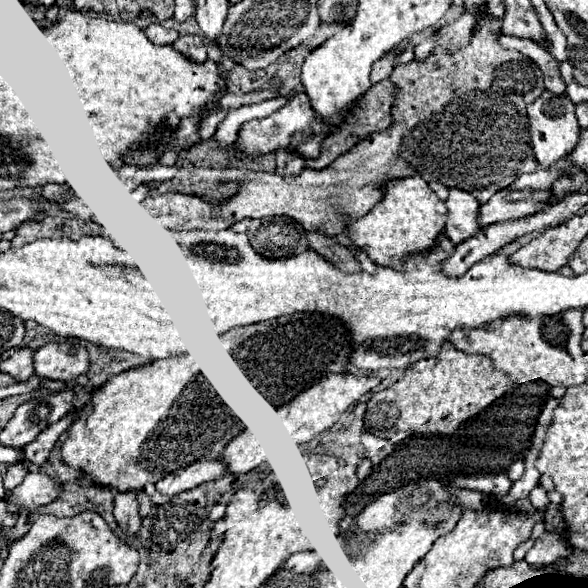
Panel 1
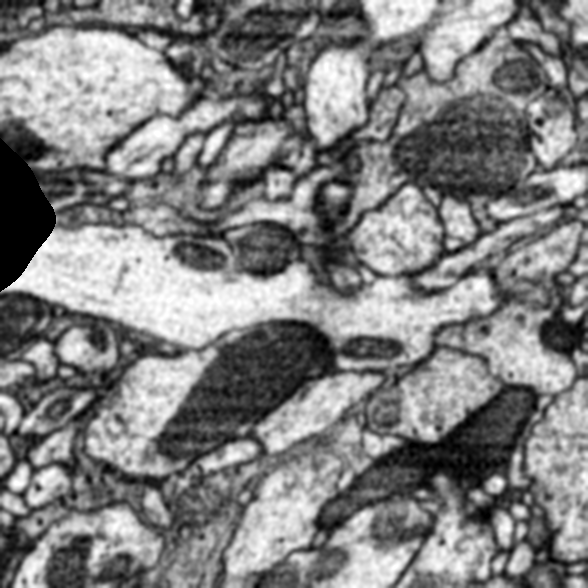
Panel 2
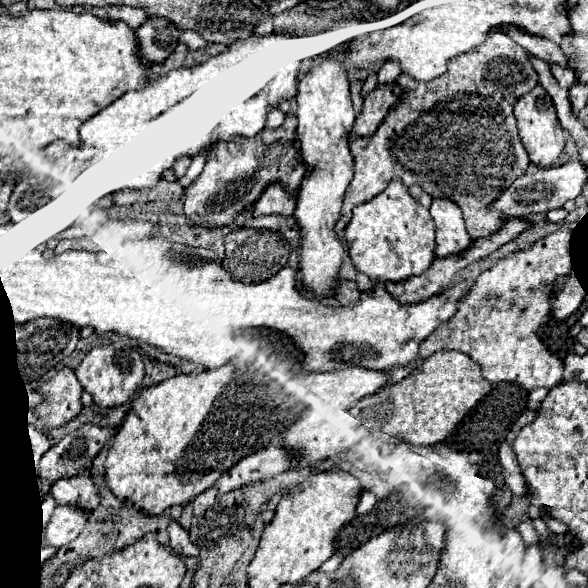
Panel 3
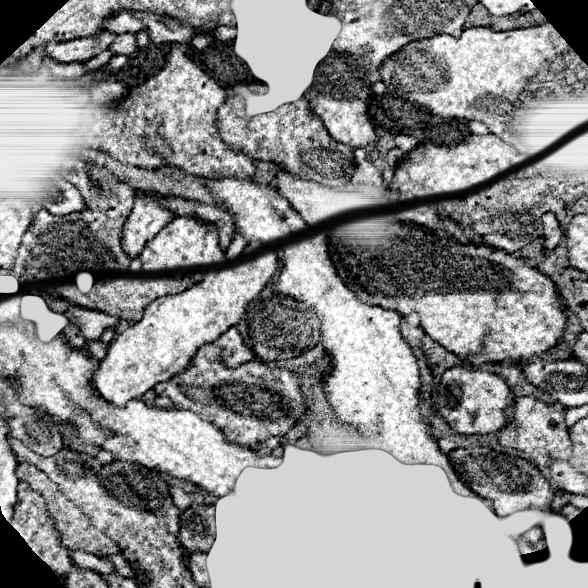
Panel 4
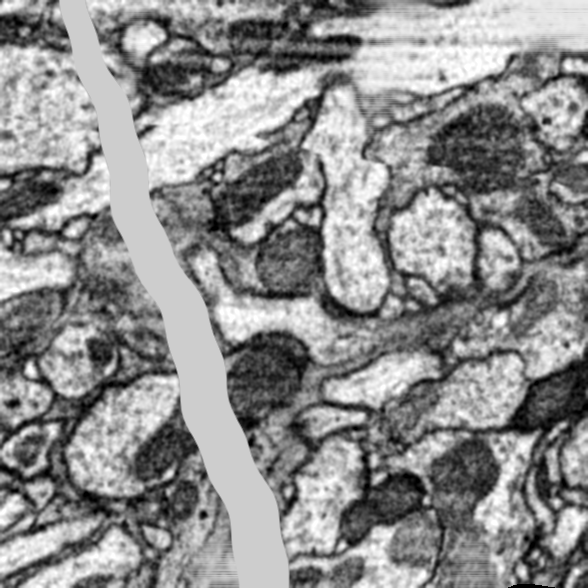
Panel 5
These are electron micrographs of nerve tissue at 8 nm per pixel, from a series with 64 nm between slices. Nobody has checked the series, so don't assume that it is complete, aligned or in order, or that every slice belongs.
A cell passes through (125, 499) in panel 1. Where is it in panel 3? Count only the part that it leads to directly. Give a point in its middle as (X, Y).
(180, 541)

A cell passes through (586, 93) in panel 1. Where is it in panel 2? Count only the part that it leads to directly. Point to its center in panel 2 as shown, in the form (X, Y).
(579, 88)

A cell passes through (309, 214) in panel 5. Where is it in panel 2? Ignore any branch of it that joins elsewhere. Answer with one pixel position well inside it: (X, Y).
(279, 179)

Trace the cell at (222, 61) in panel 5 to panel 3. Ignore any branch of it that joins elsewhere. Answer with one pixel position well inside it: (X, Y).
(194, 42)

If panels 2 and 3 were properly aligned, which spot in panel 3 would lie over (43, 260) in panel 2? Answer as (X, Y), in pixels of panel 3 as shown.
(66, 284)

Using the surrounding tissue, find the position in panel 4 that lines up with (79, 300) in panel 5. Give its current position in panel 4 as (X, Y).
(429, 439)

